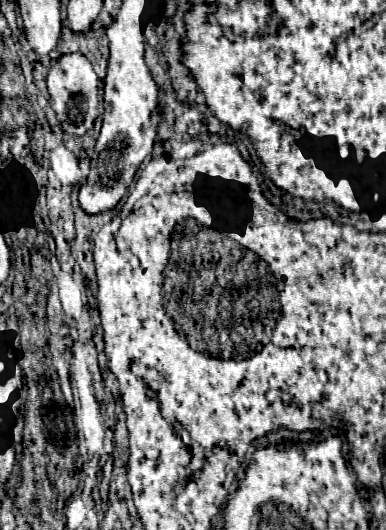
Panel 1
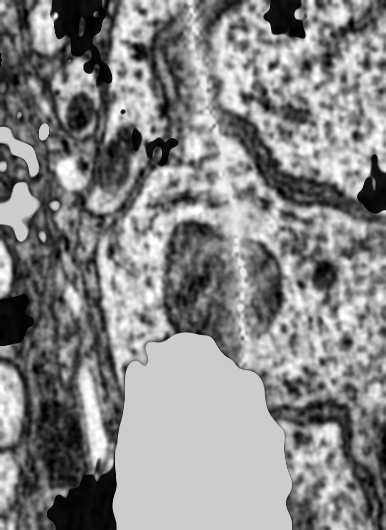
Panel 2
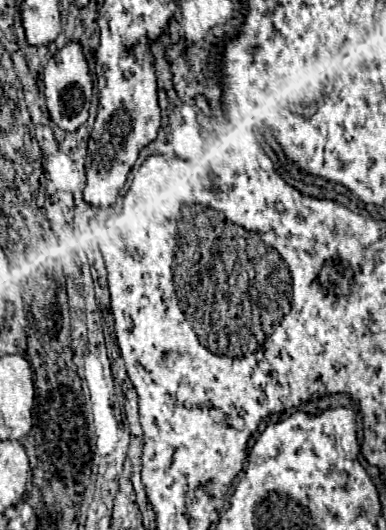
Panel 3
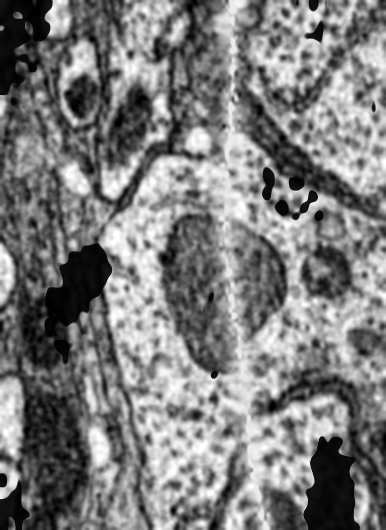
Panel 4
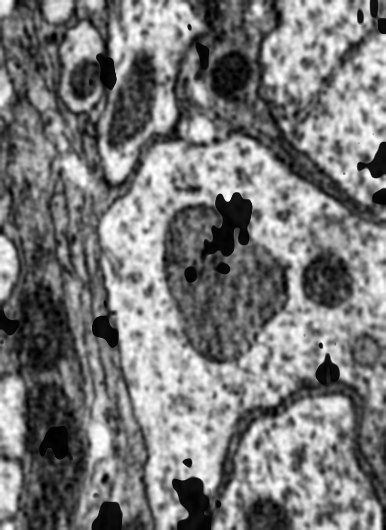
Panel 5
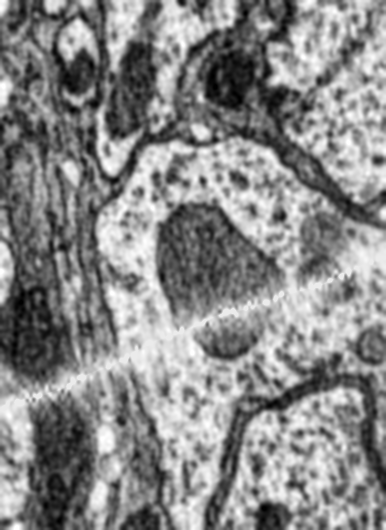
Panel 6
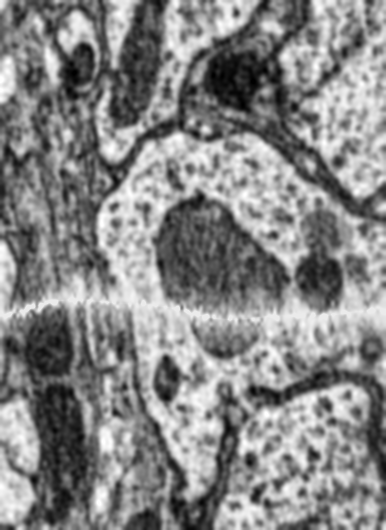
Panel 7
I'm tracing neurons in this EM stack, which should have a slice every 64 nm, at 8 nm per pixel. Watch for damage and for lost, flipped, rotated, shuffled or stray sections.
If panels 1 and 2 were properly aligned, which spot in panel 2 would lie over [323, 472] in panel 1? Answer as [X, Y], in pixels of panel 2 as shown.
[321, 463]

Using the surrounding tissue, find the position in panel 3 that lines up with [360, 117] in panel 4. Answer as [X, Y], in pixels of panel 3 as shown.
[369, 121]

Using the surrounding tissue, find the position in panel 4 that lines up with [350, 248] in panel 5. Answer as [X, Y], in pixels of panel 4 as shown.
[349, 239]

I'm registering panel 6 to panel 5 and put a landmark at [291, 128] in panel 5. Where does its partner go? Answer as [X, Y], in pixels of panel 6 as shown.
[285, 130]

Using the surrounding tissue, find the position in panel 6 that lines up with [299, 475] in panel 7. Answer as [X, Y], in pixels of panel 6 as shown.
[298, 473]

